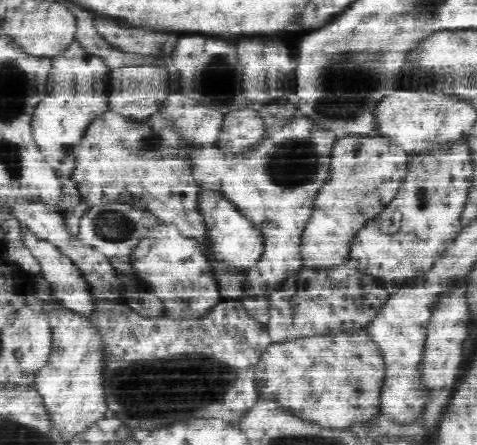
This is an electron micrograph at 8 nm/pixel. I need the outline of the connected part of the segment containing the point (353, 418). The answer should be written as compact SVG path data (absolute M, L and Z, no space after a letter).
M367 331L315 335L295 340L271 342L253 368L258 398L273 401L293 416L317 423L323 428L347 429L367 423L367 418L380 410L380 392L383 386L383 357Z

